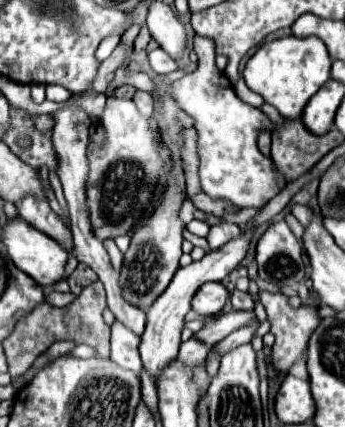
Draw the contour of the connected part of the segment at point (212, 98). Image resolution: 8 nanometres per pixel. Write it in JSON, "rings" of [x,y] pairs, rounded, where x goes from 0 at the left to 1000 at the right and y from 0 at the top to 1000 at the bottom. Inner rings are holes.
{"rings":[[[574,80],[562,82],[562,119],[574,129],[574,157],[568,166],[557,166],[551,176],[504,190],[499,199],[499,227],[516,237],[516,246],[568,279],[568,302],[574,302],[574,363],[580,363],[580,429],[586,429],[586,447],[620,466],[667,466],[678,485],[742,485],[759,489],[794,457],[812,452],[806,424],[800,424],[800,405],[794,405],[794,382],[783,368],[759,363],[748,354],[748,316],[759,307],[788,311],[794,307],[794,288],[742,251],[696,237],[672,208],[672,194],[661,190],[661,180],[626,157],[623,103],[614,91],[586,87]]]}

